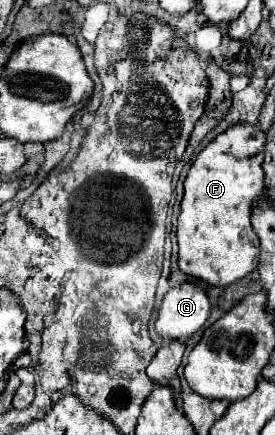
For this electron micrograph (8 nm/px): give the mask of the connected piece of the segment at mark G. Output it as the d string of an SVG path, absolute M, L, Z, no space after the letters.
M183 281L173 285L159 307L155 331L163 339L185 341L207 321L211 313L211 301L205 289L197 283Z

